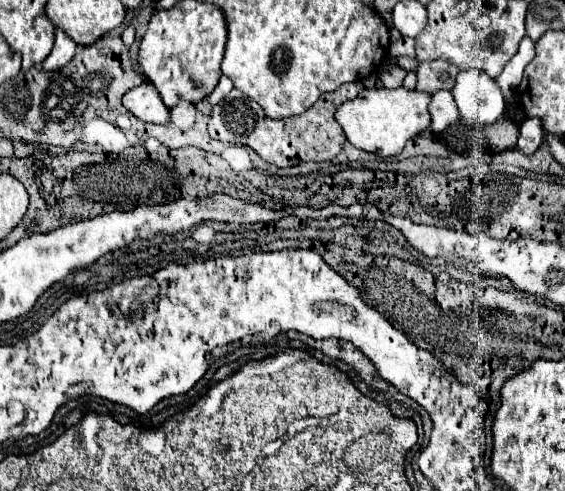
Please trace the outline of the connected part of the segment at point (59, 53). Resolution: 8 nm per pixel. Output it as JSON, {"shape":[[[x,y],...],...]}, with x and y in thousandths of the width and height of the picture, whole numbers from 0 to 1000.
{"shape":[[[101,57],[97,94],[94,94],[90,110],[76,122],[76,143],[101,143],[101,138],[115,134],[133,114],[133,98],[136,98],[136,90],[108,57]]]}

